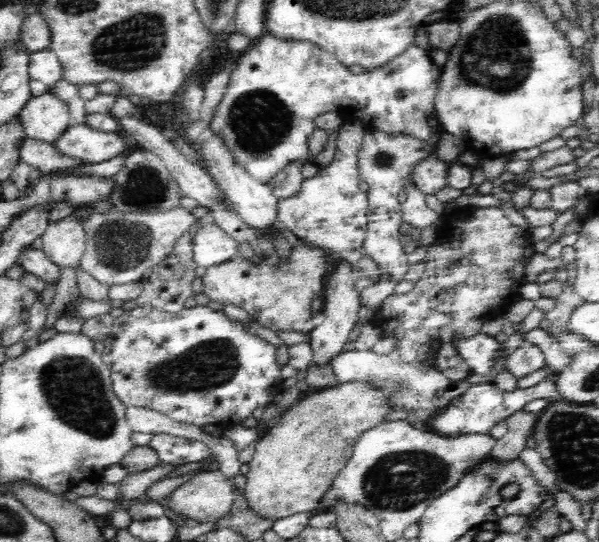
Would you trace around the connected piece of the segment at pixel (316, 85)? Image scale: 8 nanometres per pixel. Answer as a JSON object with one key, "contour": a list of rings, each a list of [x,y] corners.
{"contour":[[[264,34],[245,51],[237,64],[236,70],[231,72],[228,88],[214,111],[209,128],[214,133],[222,133],[223,140],[230,145],[235,159],[257,181],[267,184],[288,164],[296,160],[308,160],[308,141],[317,127],[315,118],[325,112],[338,111],[371,124],[372,128],[386,134],[408,134],[429,144],[431,153],[415,166],[411,180],[425,196],[436,195],[438,190],[442,190],[448,184],[446,178],[452,162],[436,157],[436,144],[444,132],[435,107],[441,70],[424,48],[417,45],[409,46],[400,56],[396,56],[378,69],[353,74],[347,66],[342,65],[334,56],[314,43],[278,39],[274,35]]]}

